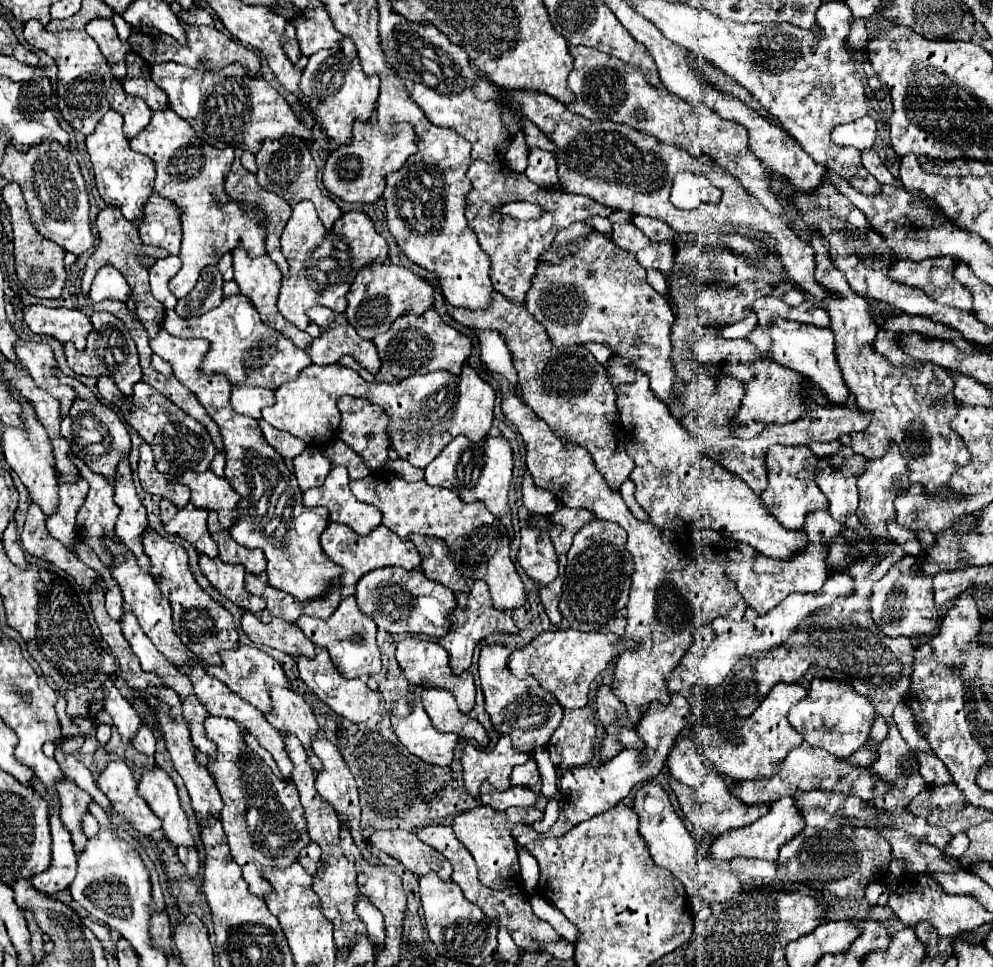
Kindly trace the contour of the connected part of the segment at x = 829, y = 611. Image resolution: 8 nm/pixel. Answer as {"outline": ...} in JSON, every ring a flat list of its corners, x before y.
{"outline":[[879,539,878,552,882,552,882,558,868,556,862,562,856,562,848,568,848,574,856,578,856,594,852,594,850,600,836,602,830,608,820,610,820,614,814,614,814,626,806,630,796,630,788,642,776,650,770,650,762,658,746,664,742,670,730,674,724,680,724,708,726,712,734,712,734,718,746,718,750,716,758,704,766,698,770,688,778,682,800,682,808,666,818,664,824,668,830,668,834,672,846,674,852,688,864,696,874,710,886,720,888,734,882,740,878,748,878,756,882,756,882,772,886,772,886,778,896,782,898,786,904,786,906,800,912,800,922,788,926,788,926,782,920,774,912,774,912,778,900,778,900,766,898,760,908,754,908,744,902,740,898,728,892,722,892,708,904,700,910,686,910,674,914,668,914,644,910,638,888,638,876,630,876,626,858,624,856,620,866,620,868,614,868,592,872,590,872,584,880,580,896,562,905,555,902,548,885,539]]}

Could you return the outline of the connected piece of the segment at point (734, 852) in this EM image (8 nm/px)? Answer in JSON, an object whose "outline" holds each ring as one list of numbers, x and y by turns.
{"outline":[[780,798,770,806,770,812,762,818,758,818,754,824,728,830,720,834,714,844,710,846,710,854,720,858,720,860,730,860,734,856,746,856,746,858,762,858,762,860,776,860,778,852,784,844,788,844,800,830,804,830,804,816,802,812,794,806,792,798]]}

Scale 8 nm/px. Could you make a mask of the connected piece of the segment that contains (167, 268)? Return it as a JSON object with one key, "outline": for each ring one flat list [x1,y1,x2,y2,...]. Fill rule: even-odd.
{"outline":[[166,256,164,260,156,260,156,264,150,268,150,286,152,286,152,294,168,308,174,310,176,306,176,296,170,292,168,282,170,278,180,270,182,262,178,260,178,256]]}

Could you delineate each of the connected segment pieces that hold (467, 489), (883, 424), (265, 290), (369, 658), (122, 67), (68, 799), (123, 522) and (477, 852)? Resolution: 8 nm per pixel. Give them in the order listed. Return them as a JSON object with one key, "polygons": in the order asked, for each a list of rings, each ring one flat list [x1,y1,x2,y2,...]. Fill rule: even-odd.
{"polygons":[[[456,436,436,460,432,460,424,472,424,480,432,486,444,486,456,492,464,502,484,500,486,508,508,528,512,530,510,522,510,508,508,508,508,490,512,482,512,446,504,436,486,436,480,442,472,442,466,436]],[[806,234,804,238,816,252,816,282,828,290,834,290,838,296,836,300,824,302,824,308,830,316,830,328,836,334,836,356,840,370,850,392,856,396,858,408,872,414,872,422,864,432,846,434,840,438,840,442,852,448,856,454,862,454,866,460,884,456,890,446,898,446,908,462,910,484,922,484,922,490,928,498,942,498,944,502,966,500,966,494,950,488,952,474,966,466,972,458,964,446,964,440,950,426,958,414,952,374,936,364,894,366,882,354,878,354,874,348,878,326,868,314,868,300,854,294,844,278,844,272,832,264,828,256,828,242,814,234]],[[234,248,232,250,232,260,234,260,234,280,236,284,240,286,240,292,244,292,256,306,256,310,260,312,260,318,264,324,268,324,270,328,278,330,280,334,284,334,286,338,290,338,298,348,306,350,310,344,312,344,312,336,310,334,304,334,302,330,296,330,296,326,292,326,288,320,282,318,282,314,278,312,276,308,276,300,278,300,278,290,280,290,280,280,282,280,282,274,280,270,276,268,276,264,272,266,272,260,268,256,260,256,260,258,250,258,246,254,244,248]],[[354,596,342,598,338,608,332,612,330,618,320,620,320,618,312,618,312,616,304,614,296,620,296,626,316,646,322,646,330,652,330,658,332,658,334,666,338,668,338,672,344,678,360,678,360,676,370,676,370,674,380,672,382,662,380,662,378,646,376,646,376,624,372,622,372,618,368,618,366,614,362,614,358,610]],[[92,20,86,24,86,32,98,42,104,58,108,60,110,68,112,68,112,74,122,80,124,74,126,74,126,52,130,50,130,44,122,44,118,34,116,34,116,28,114,28,114,22,112,20]],[[68,780,60,782,60,786,56,786,56,790,60,796,60,804,62,804,60,818,72,834,76,854,82,854,86,844,88,844,88,838,82,832,82,818,88,812,88,804,92,802,92,798,88,792,80,790,74,782,68,782]],[[124,456,118,464,118,470,114,476,114,488,116,488,114,502,120,506,120,516,118,516,114,534,120,538,120,542,124,542,136,554,140,566,148,570,148,556,142,554,142,546,140,546,140,534,146,530,148,520,146,520,146,510,132,482,128,456]],[[478,806,474,810,468,810,454,818,452,830,456,838,470,850,478,864,478,878,484,886,492,890,504,890,506,886,518,886,520,884,520,864,518,864,518,850,516,842,510,834,516,822,533,824,543,819,543,812,535,807,522,809,520,807,508,808,504,812,494,810,492,806]]]}

